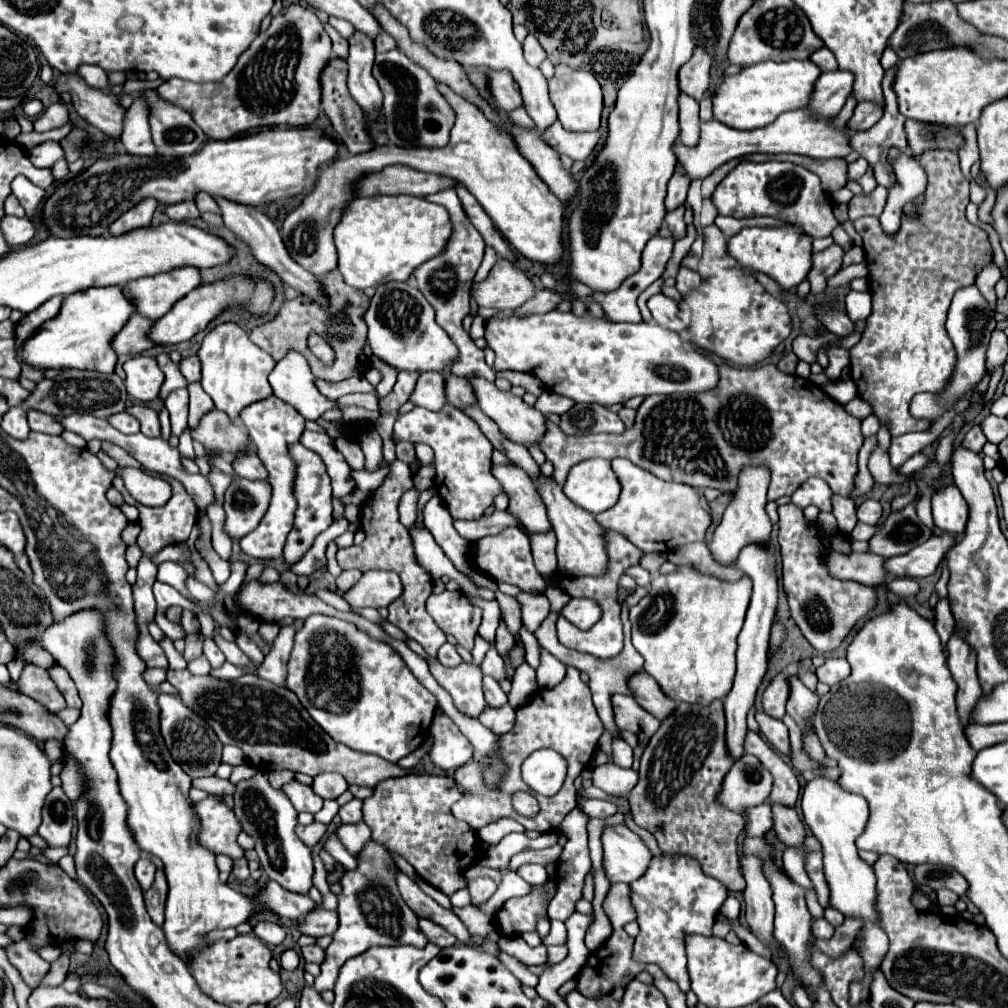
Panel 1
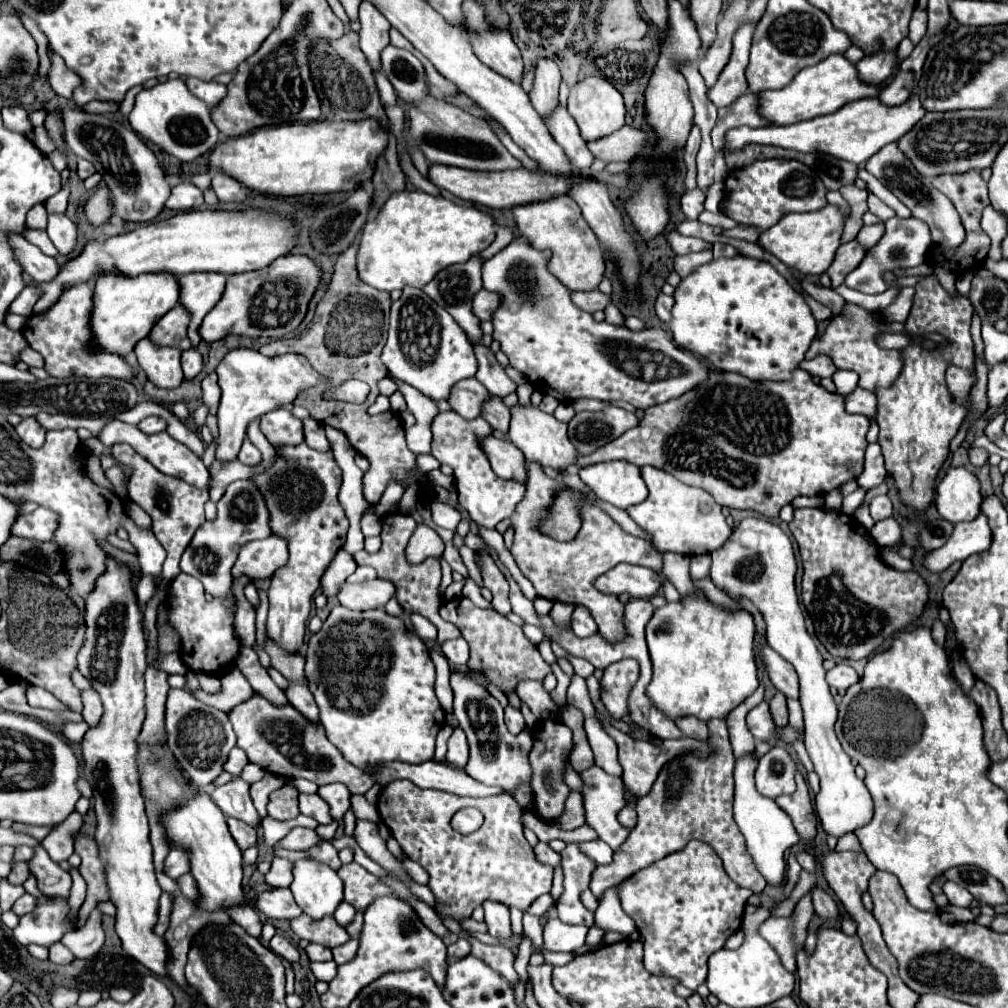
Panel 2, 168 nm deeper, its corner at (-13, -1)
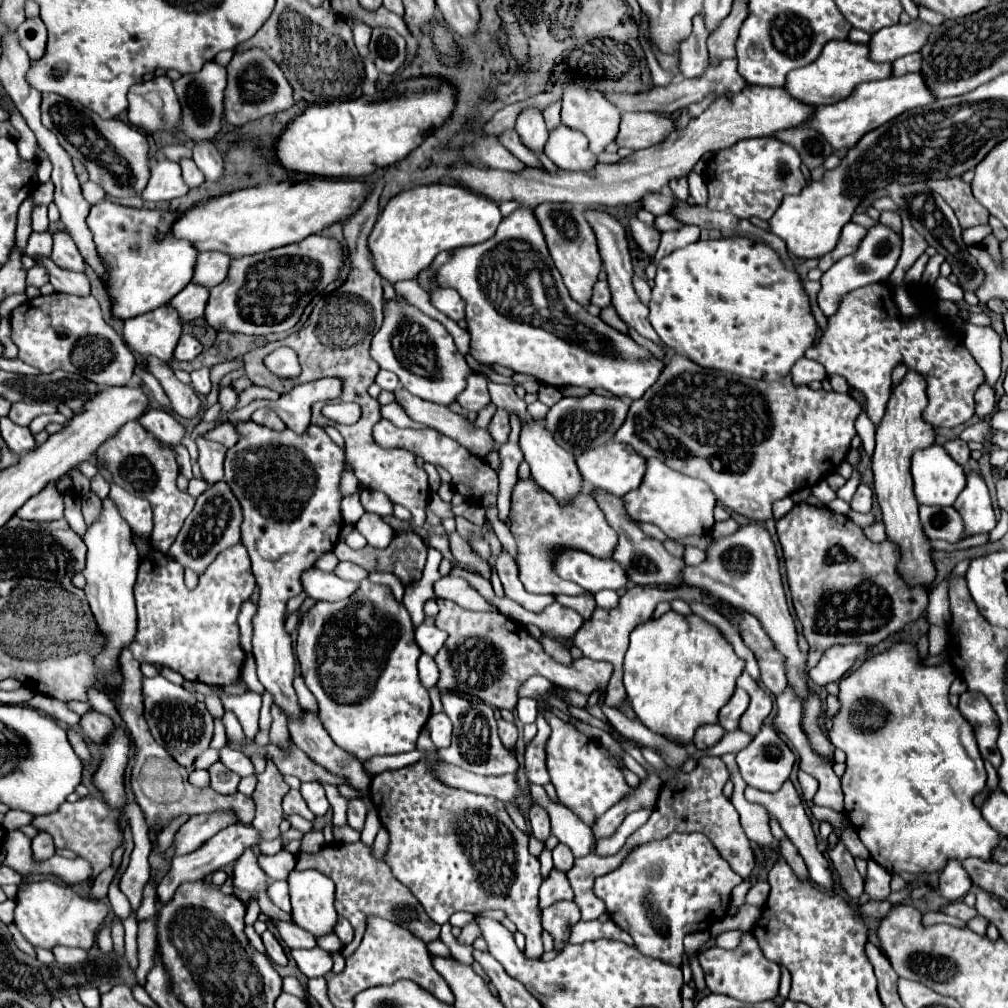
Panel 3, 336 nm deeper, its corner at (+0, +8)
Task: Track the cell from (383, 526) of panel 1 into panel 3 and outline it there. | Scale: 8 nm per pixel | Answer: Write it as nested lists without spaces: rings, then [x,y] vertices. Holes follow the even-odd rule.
[[[397,530],[389,550],[373,550],[371,546],[351,550],[349,546],[339,546],[337,542],[333,552],[339,560],[351,560],[365,566],[369,572],[391,572],[399,576],[403,584],[411,584],[421,578],[427,558],[427,546],[415,530]]]

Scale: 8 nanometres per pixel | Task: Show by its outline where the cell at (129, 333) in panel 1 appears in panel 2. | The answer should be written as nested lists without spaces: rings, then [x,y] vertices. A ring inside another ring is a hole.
[[[176,305],[154,325],[154,329],[150,331],[150,341],[156,347],[174,347],[178,351],[190,349],[190,341],[186,335],[188,321],[190,317],[186,315],[186,309]]]

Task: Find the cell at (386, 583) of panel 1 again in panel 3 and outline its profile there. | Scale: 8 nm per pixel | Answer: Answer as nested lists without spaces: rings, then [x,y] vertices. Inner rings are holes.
[[[309,568],[301,576],[303,592],[313,600],[325,600],[325,602],[337,602],[343,598],[349,598],[353,590],[357,588],[355,582],[345,582],[337,578],[335,574],[323,572],[319,568]]]

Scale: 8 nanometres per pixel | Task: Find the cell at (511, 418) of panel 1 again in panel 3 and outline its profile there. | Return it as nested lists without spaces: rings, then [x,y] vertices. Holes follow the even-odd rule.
[[[529,420],[523,424],[521,430],[521,450],[525,454],[525,462],[531,466],[531,478],[549,494],[553,494],[557,498],[557,502],[569,502],[573,500],[577,494],[583,492],[585,482],[581,478],[581,472],[575,464],[573,454],[561,450],[561,446],[557,446],[557,442],[553,442],[553,436],[545,430],[545,426],[537,420]]]

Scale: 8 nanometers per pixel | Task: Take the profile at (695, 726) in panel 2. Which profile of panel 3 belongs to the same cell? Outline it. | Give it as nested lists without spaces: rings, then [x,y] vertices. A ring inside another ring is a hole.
[[[709,724],[709,726],[701,726],[701,730],[697,730],[693,744],[697,746],[697,750],[707,750],[711,746],[715,746],[721,738],[723,738],[725,730],[719,724]]]

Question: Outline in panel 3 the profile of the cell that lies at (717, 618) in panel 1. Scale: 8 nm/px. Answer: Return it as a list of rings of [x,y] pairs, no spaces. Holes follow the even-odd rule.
[[[667,612],[657,620],[649,620],[637,630],[633,630],[629,650],[625,654],[625,690],[627,696],[631,698],[633,712],[637,714],[639,722],[649,728],[651,732],[671,738],[681,746],[691,744],[695,730],[703,724],[715,724],[717,714],[725,702],[733,696],[735,690],[735,680],[745,668],[745,662],[735,654],[733,646],[721,636],[721,632],[705,622],[703,618],[691,614],[691,616],[681,616],[677,612]]]

